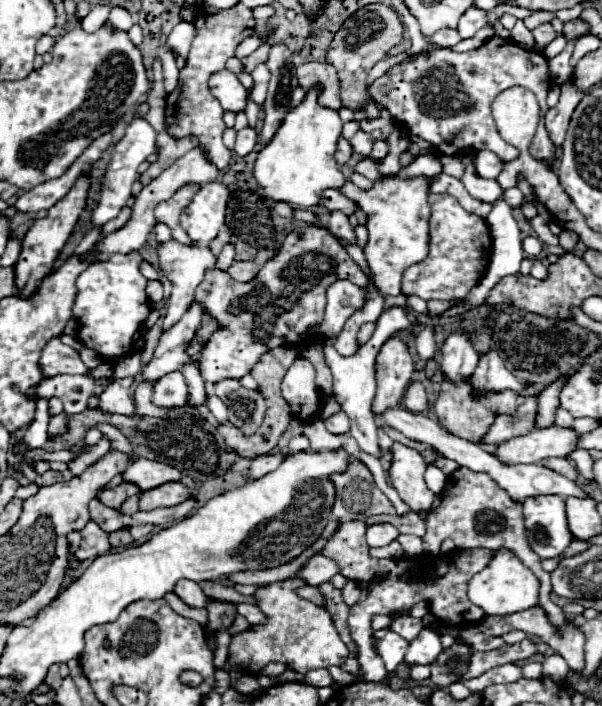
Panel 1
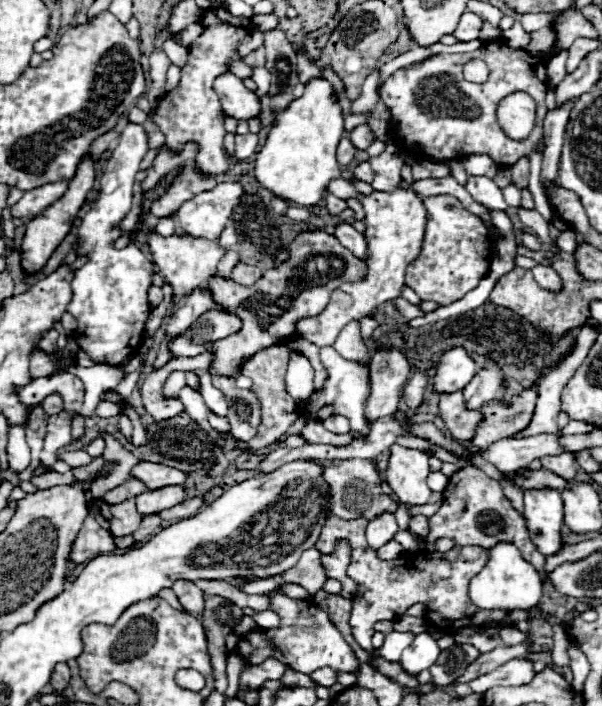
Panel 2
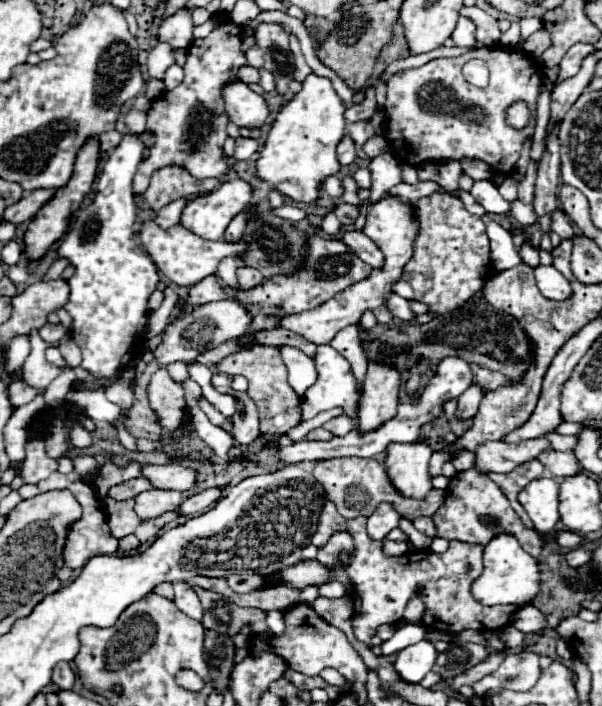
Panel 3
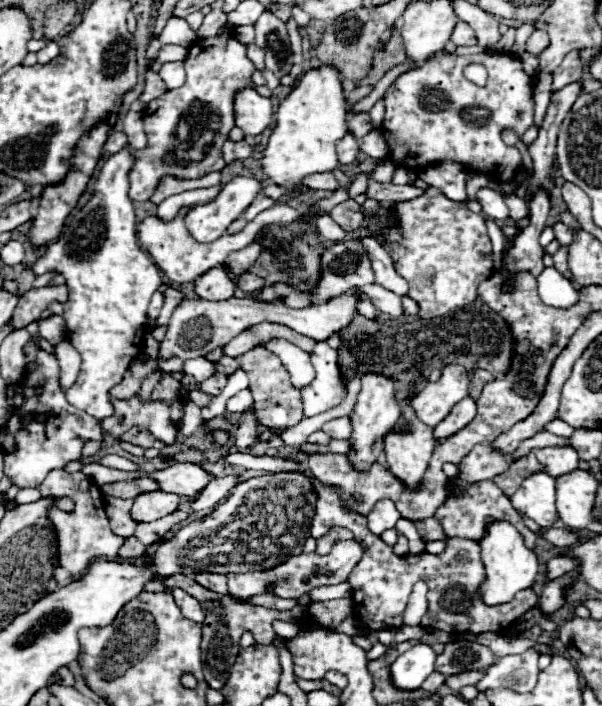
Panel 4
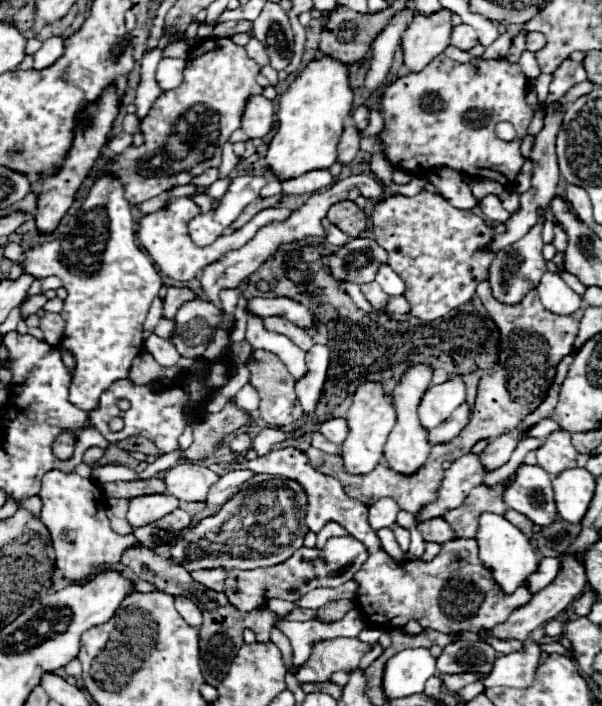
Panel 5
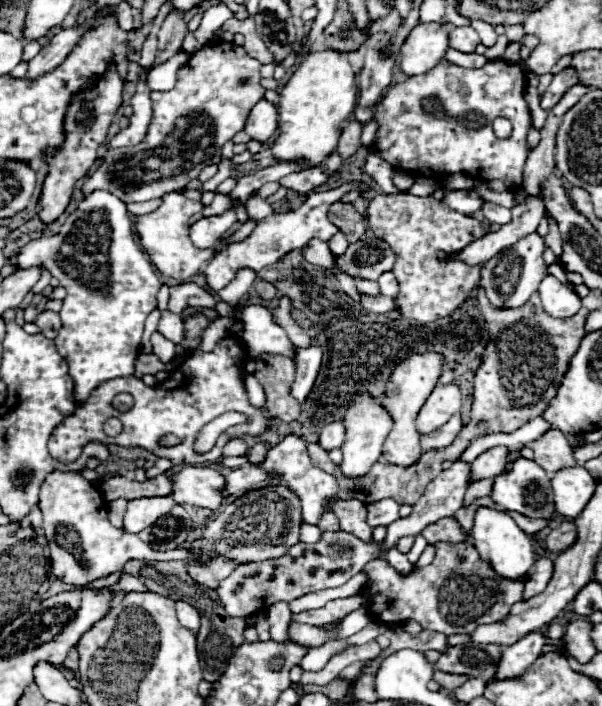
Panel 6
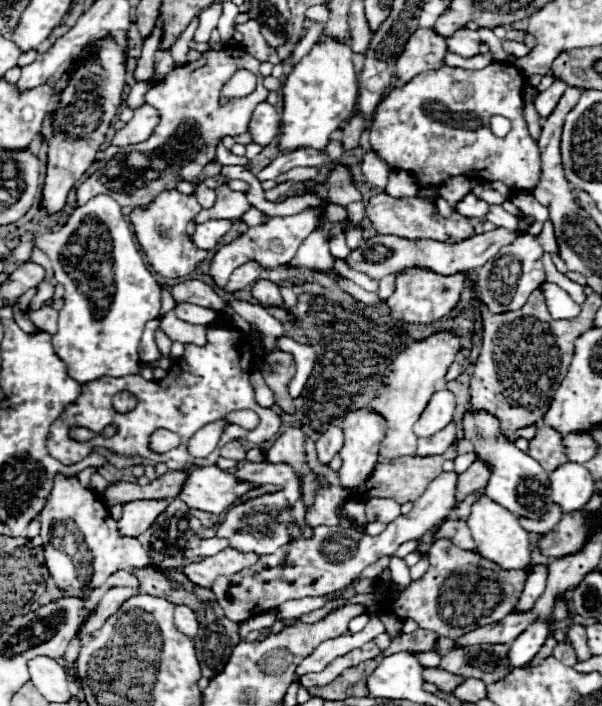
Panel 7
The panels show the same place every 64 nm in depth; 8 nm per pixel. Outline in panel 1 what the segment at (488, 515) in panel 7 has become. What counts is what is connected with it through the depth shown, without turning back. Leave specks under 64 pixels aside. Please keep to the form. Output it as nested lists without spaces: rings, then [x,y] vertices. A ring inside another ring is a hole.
[[[500,548],[492,554],[492,562],[468,584],[468,598],[472,604],[480,606],[486,616],[504,616],[528,610],[538,604],[538,588],[540,580],[534,576],[534,572],[526,568],[522,560],[516,558],[516,554],[512,554],[508,548]]]

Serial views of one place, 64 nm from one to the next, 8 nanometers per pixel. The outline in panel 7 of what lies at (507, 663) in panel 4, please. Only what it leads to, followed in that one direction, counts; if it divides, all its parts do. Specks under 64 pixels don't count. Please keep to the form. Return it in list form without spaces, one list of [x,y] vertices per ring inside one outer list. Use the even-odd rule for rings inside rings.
[[[534,622],[534,626],[528,626],[528,630],[524,630],[524,634],[520,634],[520,638],[510,644],[510,664],[514,668],[528,664],[538,654],[546,638],[548,622]]]

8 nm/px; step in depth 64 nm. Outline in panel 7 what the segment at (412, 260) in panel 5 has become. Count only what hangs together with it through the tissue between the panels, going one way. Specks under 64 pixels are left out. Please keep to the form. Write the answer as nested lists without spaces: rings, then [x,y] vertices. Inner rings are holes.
[[[376,194],[366,204],[366,216],[380,234],[396,234],[400,238],[430,238],[440,242],[462,242],[474,234],[474,228],[468,218],[454,212],[450,218],[444,218],[434,212],[434,208],[420,198],[394,200],[388,194]],[[410,270],[406,274],[396,276],[396,290],[394,290],[392,298],[386,300],[386,304],[390,308],[390,314],[396,320],[426,324],[426,322],[442,318],[456,306],[466,282],[468,282],[468,272],[460,272],[454,276],[438,276],[432,272],[428,274],[422,270]]]

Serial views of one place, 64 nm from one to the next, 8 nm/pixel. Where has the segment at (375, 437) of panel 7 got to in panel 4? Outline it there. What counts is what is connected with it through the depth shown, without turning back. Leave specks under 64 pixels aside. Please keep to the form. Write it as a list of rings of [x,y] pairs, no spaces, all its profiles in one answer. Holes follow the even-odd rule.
[[[366,374],[362,378],[362,390],[356,398],[354,410],[350,414],[352,422],[352,436],[350,436],[350,452],[346,454],[354,470],[370,470],[374,462],[378,462],[378,456],[384,452],[384,436],[392,430],[400,416],[400,404],[394,398],[394,386],[392,380],[376,376],[376,374]]]

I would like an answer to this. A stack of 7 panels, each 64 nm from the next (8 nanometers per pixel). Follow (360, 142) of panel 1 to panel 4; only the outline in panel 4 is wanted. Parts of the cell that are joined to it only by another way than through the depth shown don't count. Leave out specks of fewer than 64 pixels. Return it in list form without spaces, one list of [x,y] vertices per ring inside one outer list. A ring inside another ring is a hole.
[[[366,112],[352,116],[352,118],[350,118],[350,122],[348,122],[348,130],[350,130],[358,140],[360,140],[360,138],[362,138],[362,136],[366,136],[368,132],[372,132],[370,116],[368,116]]]

